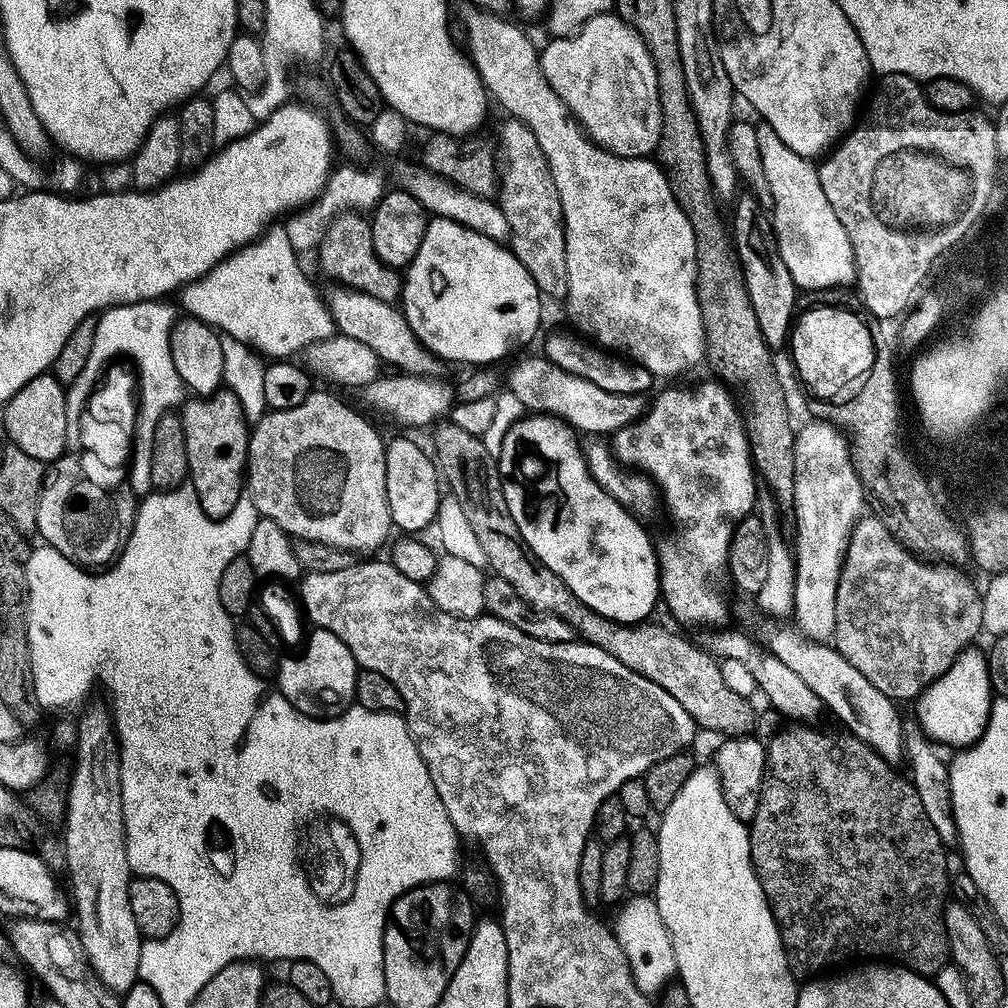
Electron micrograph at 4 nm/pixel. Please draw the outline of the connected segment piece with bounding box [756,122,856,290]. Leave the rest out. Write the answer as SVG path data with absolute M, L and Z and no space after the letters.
M757 123L756 133L766 182L770 182L770 194L774 194L774 206L770 209L774 247L786 270L790 270L790 278L794 278L800 290L851 285L856 279L854 250L842 222L838 222L838 214L834 214L834 206L826 202L817 167L811 159L794 154L769 124Z

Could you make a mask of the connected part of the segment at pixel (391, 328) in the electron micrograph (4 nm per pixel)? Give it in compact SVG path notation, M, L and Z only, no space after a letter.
M343 286L335 289L337 292L326 300L328 313L336 324L339 335L355 338L357 342L370 346L374 354L385 365L393 364L393 369L410 376L426 376L440 378L445 374L445 365L439 356L432 355L420 340L410 330L403 311L395 303L378 300L365 292L353 292Z

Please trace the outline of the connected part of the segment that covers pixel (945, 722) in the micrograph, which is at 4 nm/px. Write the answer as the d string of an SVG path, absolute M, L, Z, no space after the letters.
M969 646L958 654L956 661L935 680L915 701L918 727L937 745L949 744L952 750L963 750L976 743L986 730L992 712L994 693L988 658L976 646Z

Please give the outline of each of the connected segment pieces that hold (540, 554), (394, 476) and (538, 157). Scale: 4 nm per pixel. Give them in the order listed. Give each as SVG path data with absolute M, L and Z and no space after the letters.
M528 414L516 421L510 426L510 430L506 434L506 438L502 442L498 459L500 459L500 468L498 464L498 492L506 498L506 506L508 507L508 516L514 518L514 522L521 531L522 538L526 546L533 551L534 555L554 572L570 588L574 595L581 600L590 610L596 611L598 615L604 615L606 619L623 625L637 625L647 621L648 616L656 608L656 600L661 599L660 591L660 562L658 559L657 549L652 548L652 540L648 537L648 532L643 528L641 521L633 516L627 508L623 508L614 497L602 490L602 486L598 486L598 482L594 482L594 478L588 469L588 462L585 453L582 451L582 444L575 440L572 425L564 423L558 416L549 416L547 414Z
M412 440L387 441L386 454L386 498L392 515L392 523L404 534L420 534L431 522L440 508L442 480L438 475L435 459L424 453Z
M505 119L500 128L498 140L498 203L506 222L510 226L510 247L519 260L526 261L528 271L537 278L544 275L564 276L566 250L564 249L564 220L560 205L559 192L555 189L555 180L549 168L546 152L540 148L538 138L532 133L527 123L518 119Z

